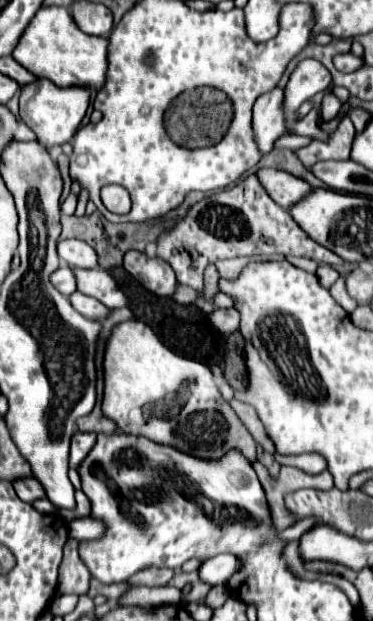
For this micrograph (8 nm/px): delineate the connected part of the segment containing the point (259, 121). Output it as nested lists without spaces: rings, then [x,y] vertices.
[[[273,88],[261,94],[253,106],[253,128],[261,154],[273,150],[273,142],[285,134],[283,114],[283,88]]]

